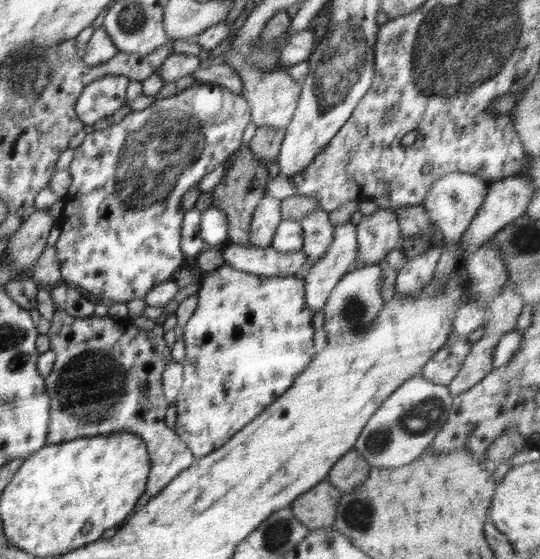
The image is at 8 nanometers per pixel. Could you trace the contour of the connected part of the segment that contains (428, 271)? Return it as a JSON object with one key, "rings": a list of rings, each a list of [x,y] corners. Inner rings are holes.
{"rings":[[[433,240],[432,248],[418,258],[408,260],[399,270],[396,279],[396,293],[400,296],[412,296],[424,288],[426,282],[433,279],[438,259],[442,254],[444,242]]]}

